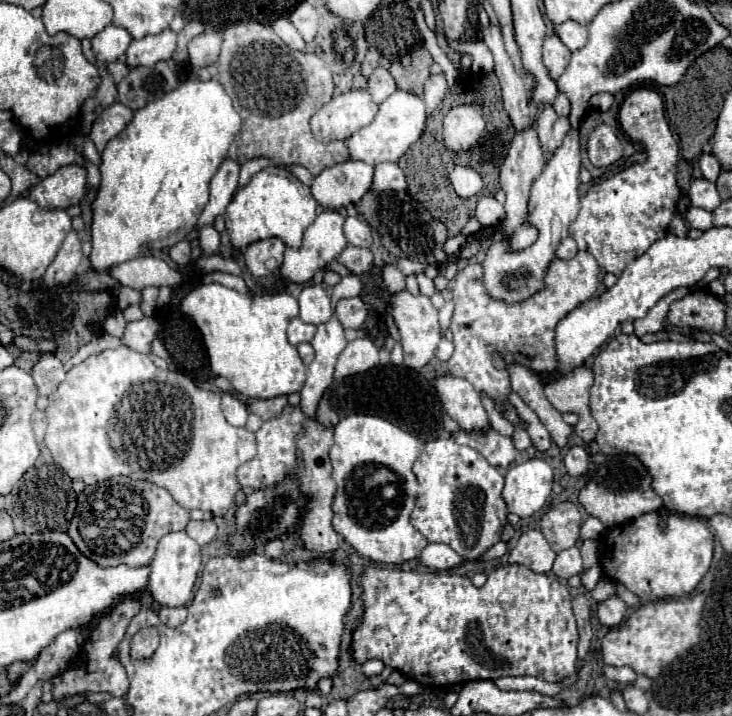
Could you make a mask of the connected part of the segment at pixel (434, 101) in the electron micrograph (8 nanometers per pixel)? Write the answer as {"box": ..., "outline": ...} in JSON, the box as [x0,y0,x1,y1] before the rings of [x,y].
{"box":[423,74,449,116],"outline":[[[435,74],[435,76],[429,76],[427,78],[423,100],[427,104],[429,116],[439,108],[439,104],[443,102],[447,90],[449,90],[449,86],[447,86],[447,80],[445,80],[445,74]]]}

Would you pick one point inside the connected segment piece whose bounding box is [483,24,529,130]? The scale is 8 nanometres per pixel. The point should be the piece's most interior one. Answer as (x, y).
(515, 91)

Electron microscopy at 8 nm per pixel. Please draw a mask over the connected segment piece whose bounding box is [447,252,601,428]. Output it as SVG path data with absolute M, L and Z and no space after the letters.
M577 252L573 262L555 258L545 274L545 286L537 294L533 294L533 298L507 304L487 294L485 284L481 280L483 266L479 262L467 264L463 270L457 272L453 286L455 312L449 328L453 332L455 352L447 362L451 376L469 380L477 392L489 394L489 398L493 398L503 418L507 418L513 426L527 428L527 424L519 418L517 410L507 400L511 394L509 372L495 368L493 356L495 354L501 356L505 366L521 364L533 370L537 376L555 378L559 366L555 356L555 326L581 302L587 302L597 294L599 274L601 274L599 264L589 252Z

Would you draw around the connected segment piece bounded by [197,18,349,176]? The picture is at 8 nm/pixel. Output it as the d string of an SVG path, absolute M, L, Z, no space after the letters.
M276 18L273 23L257 24L257 22L241 22L241 24L233 24L229 26L225 32L223 32L223 48L221 48L221 56L215 64L207 66L207 68L201 68L197 72L197 76L201 80L209 80L209 78L217 78L223 86L225 86L225 92L231 96L233 100L233 108L239 112L241 120L243 120L243 126L237 134L237 138L231 142L229 146L229 158L233 158L235 162L243 164L247 160L253 160L253 158L269 158L275 166L305 166L313 176L317 176L321 170L325 170L327 166L333 166L333 164L339 164L339 162L345 162L349 160L349 152L345 148L345 142L329 142L329 144L323 144L323 142L317 142L311 134L311 128L309 128L309 118L325 104L329 102L335 96L343 94L335 85L333 80L333 72L331 72L331 66L327 66L317 54L310 54L301 52L301 50L291 50L273 30L273 24L277 22L279 18Z

